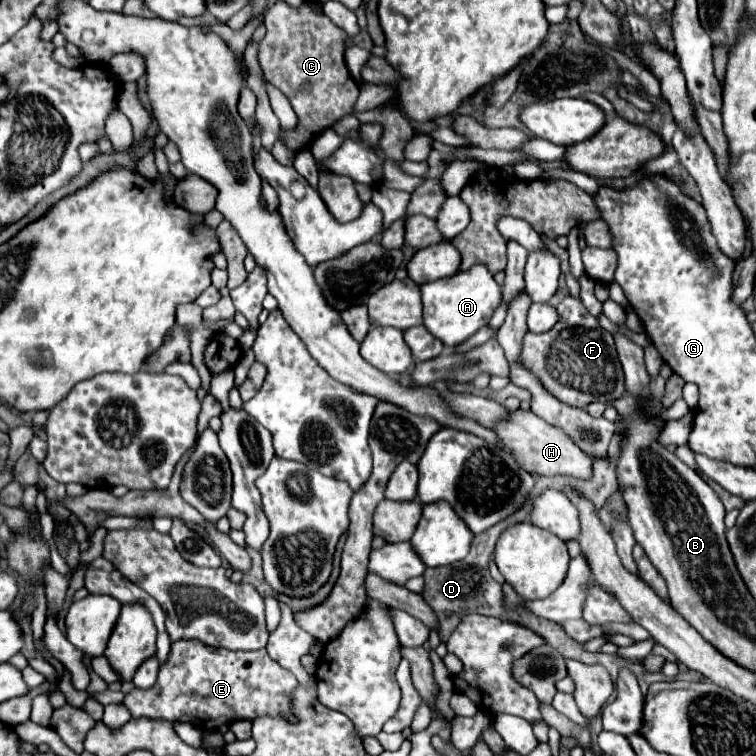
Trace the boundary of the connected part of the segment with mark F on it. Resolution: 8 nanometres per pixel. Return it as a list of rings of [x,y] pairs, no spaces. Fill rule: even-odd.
[[[567,296],[559,304],[559,322],[551,330],[543,334],[533,334],[533,332],[525,334],[519,362],[523,364],[523,368],[527,368],[537,376],[537,380],[543,384],[543,388],[549,394],[553,394],[563,404],[569,404],[575,408],[585,408],[591,402],[613,402],[625,394],[625,376],[615,352],[613,336],[605,328],[601,328],[601,324],[585,310],[585,306],[579,300],[571,296]]]

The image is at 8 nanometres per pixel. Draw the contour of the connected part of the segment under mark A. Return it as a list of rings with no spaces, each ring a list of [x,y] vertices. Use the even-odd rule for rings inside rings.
[[[473,266],[471,270],[457,272],[451,278],[427,282],[421,286],[421,294],[423,294],[423,326],[449,348],[463,344],[483,324],[487,324],[493,310],[501,302],[501,288],[493,280],[493,274],[483,266]]]

